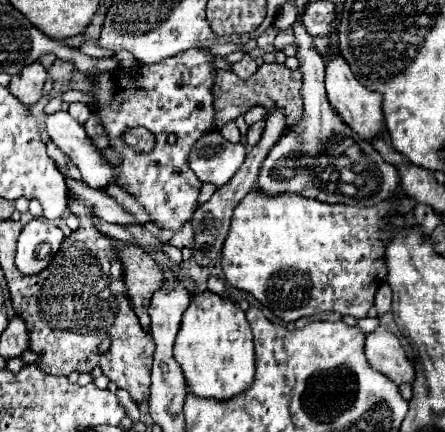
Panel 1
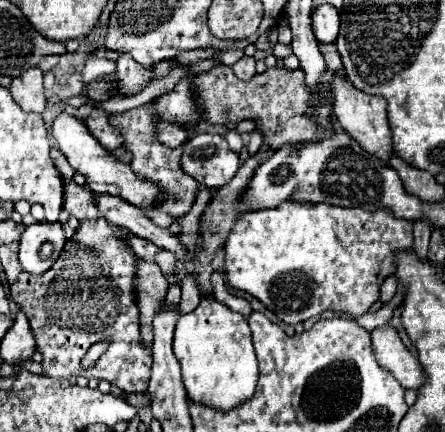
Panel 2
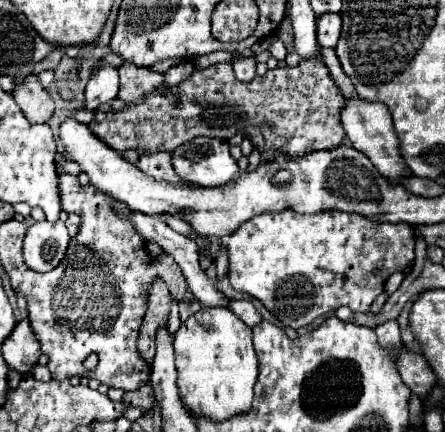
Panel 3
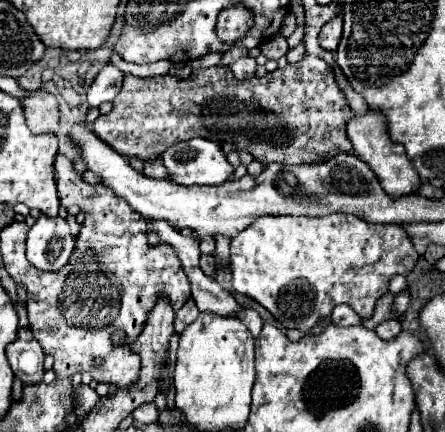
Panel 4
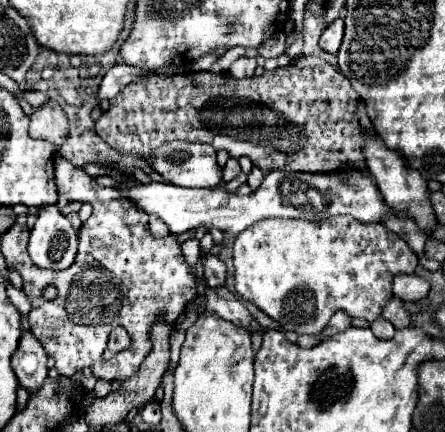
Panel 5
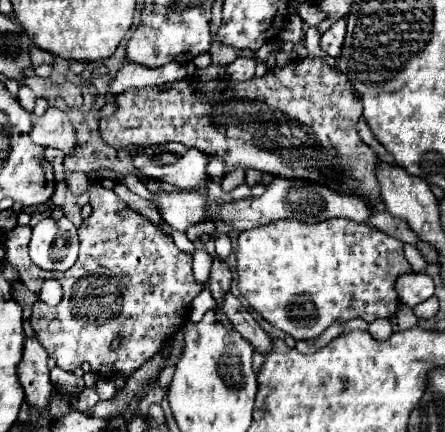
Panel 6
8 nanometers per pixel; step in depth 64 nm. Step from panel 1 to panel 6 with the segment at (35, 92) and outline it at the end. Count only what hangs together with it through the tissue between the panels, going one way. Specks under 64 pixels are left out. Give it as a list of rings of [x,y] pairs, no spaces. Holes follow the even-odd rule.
[[[48,108],[46,114],[40,116],[38,122],[34,124],[30,138],[32,138],[32,142],[36,142],[40,146],[60,148],[66,154],[72,152],[72,148],[76,146],[74,128],[72,128],[68,116],[60,108]]]

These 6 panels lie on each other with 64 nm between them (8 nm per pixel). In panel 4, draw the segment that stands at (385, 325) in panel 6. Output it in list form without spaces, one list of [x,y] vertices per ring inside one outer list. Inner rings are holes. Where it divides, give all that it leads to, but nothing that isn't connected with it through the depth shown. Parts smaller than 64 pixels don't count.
[[[386,320],[382,322],[378,328],[376,328],[376,334],[382,338],[382,340],[392,340],[400,334],[400,322],[398,320]]]

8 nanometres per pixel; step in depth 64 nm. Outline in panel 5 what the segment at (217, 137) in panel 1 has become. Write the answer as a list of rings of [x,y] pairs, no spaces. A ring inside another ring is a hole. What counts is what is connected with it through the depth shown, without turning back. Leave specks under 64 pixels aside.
[[[172,142],[160,146],[152,156],[148,158],[150,166],[162,174],[162,178],[176,186],[188,186],[188,188],[214,188],[222,182],[222,166],[216,160],[216,150],[210,144],[200,142]]]

